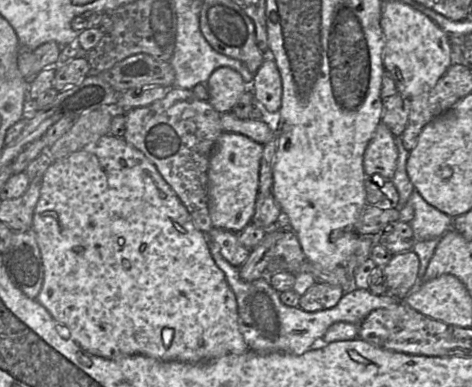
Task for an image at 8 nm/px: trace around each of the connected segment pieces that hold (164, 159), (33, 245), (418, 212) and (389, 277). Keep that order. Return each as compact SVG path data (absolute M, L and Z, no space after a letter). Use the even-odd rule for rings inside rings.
M172 87L161 100L145 107L130 109L124 116L126 121L124 139L156 166L190 213L195 226L208 234L213 228L208 208L208 168L217 139L224 133L221 114L209 102L199 100L192 90Z
M13 231L10 248L2 255L5 269L14 285L28 298L36 300L43 285L44 268L35 231Z
M418 191L412 192L406 204L414 209L414 218L409 224L415 242L441 238L453 228L454 219L428 204Z
M412 250L393 255L382 268L388 289L386 294L403 300L418 287L420 283L420 280L417 279L419 265L419 258Z

